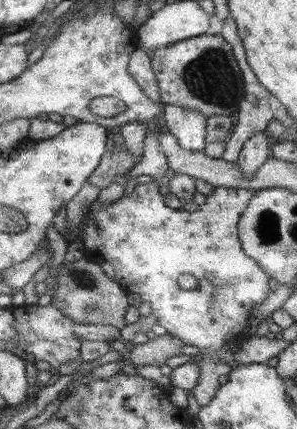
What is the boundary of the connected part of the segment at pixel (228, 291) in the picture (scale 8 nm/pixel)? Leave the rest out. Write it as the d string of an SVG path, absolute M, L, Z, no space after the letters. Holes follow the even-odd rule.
M160 117L145 123L144 127L147 133L142 161L130 171L130 177L141 181L134 193L120 198L108 207L97 200L91 203L81 227L84 257L101 265L106 275L114 281L121 282L128 294L136 293L142 302L149 303L151 313L157 317L157 323L163 326L168 334L178 337L184 346L202 348L192 361L199 367L199 376L197 384L191 389L194 399L201 408L213 399L217 389L221 387L218 377L228 374L231 370L230 365L223 361L225 355L218 350L230 340L230 337L236 337L239 342L248 337L243 335L243 325L249 317L249 311L255 305L263 303L271 291L268 288L269 276L253 258L244 252L237 234L238 220L241 219L241 214L245 212L252 199L253 191L224 186L213 187L210 195L205 196L206 202L202 203L196 211L168 207L164 203L163 186L158 181L151 180L157 177L162 179L169 168L167 157L160 147L160 135L167 129ZM183 273L190 273L197 279L195 289L182 289L178 285L178 279Z

